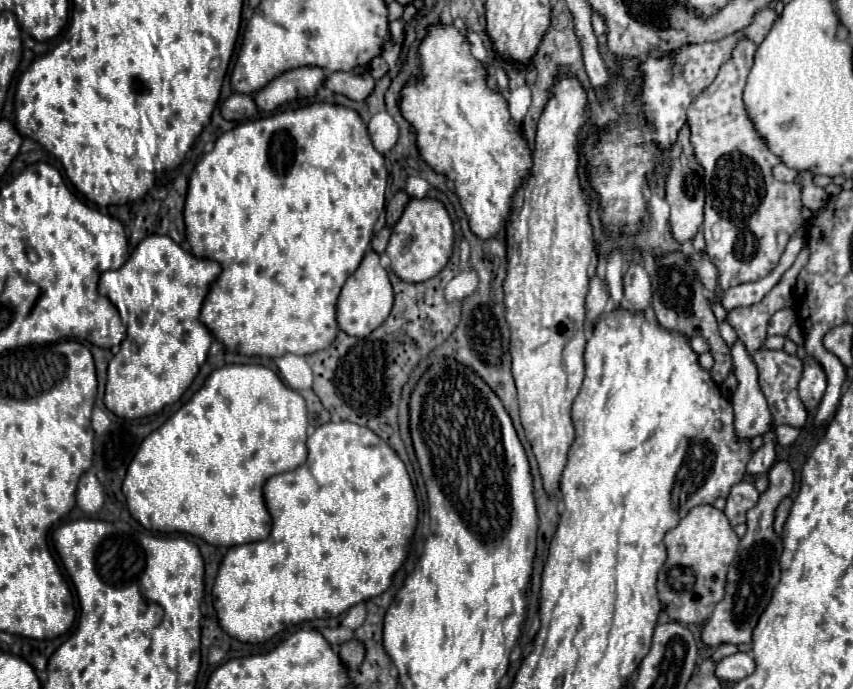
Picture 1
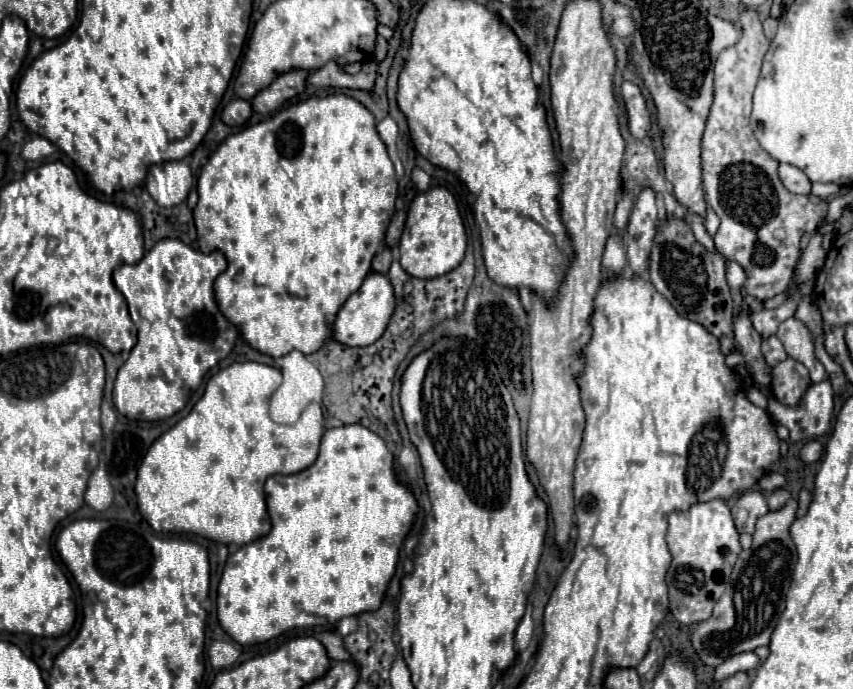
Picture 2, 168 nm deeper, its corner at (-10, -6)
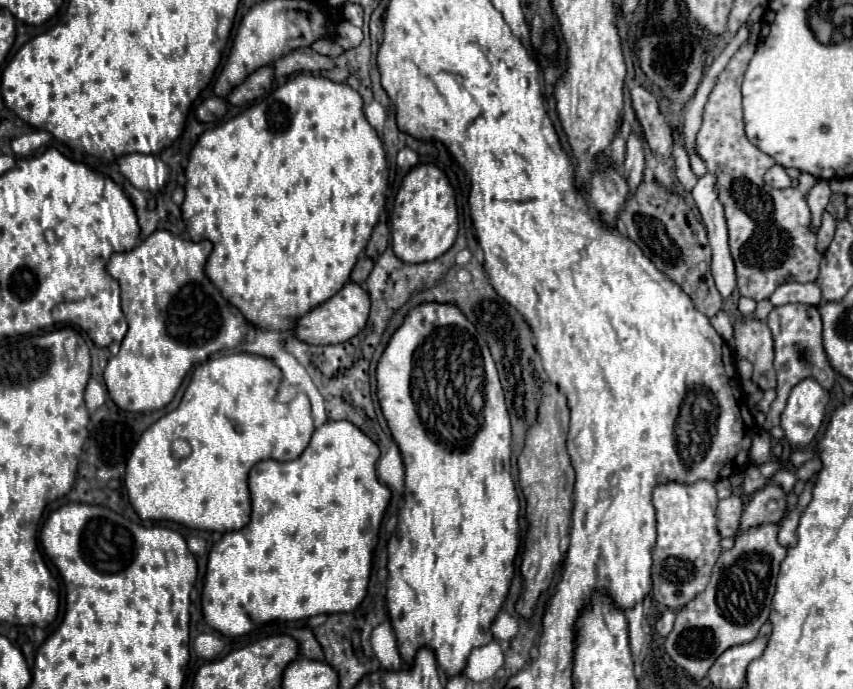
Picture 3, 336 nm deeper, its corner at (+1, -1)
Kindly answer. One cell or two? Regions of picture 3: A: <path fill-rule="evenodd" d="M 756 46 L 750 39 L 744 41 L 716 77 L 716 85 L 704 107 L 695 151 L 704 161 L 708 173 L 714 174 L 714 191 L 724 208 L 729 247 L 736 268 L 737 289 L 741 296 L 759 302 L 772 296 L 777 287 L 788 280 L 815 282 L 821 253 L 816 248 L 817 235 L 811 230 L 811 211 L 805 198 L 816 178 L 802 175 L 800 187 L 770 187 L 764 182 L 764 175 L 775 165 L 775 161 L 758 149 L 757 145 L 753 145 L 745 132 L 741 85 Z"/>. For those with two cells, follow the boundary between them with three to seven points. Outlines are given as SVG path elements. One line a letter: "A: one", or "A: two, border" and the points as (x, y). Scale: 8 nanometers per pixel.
A: one

